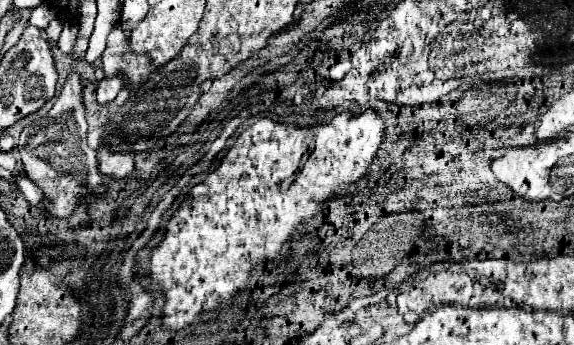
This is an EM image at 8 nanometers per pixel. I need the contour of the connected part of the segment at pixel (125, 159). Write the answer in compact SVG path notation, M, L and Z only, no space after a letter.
M98 146L98 170L110 178L126 178L132 174L134 158L130 152L108 150L108 146Z

